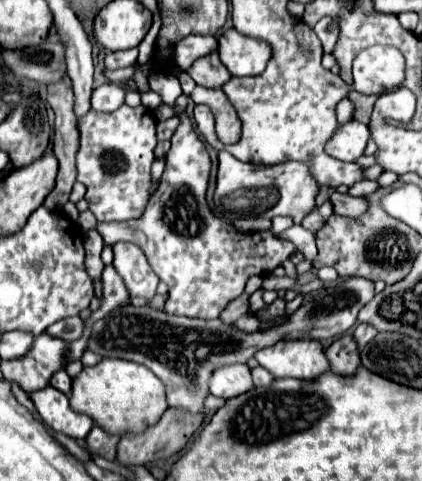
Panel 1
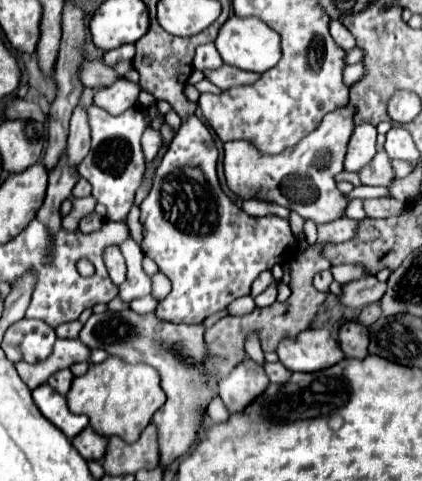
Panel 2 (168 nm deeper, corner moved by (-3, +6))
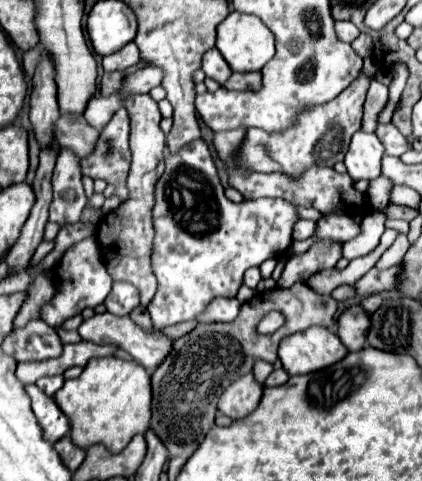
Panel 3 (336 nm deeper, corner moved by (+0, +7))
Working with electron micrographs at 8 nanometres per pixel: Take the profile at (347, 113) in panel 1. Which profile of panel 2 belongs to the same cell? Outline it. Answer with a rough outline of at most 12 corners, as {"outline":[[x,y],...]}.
{"outline":[[353,107],[279,155],[225,143],[229,191],[315,223],[343,217],[335,187]]}

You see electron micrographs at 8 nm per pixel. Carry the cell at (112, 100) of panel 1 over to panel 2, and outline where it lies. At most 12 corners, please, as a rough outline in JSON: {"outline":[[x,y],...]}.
{"outline":[[117,79],[99,89],[93,103],[111,115],[135,105],[141,87]]}

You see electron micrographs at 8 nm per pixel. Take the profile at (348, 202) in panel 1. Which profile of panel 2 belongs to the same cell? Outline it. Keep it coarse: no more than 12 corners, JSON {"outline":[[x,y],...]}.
{"outline":[[389,197],[365,199],[369,219],[383,219],[401,213],[405,203]]}

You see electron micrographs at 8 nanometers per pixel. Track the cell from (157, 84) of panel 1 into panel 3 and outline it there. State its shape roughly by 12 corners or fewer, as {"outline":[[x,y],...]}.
{"outline":[[202,138],[156,184],[156,330],[234,298],[296,208],[224,196]]}

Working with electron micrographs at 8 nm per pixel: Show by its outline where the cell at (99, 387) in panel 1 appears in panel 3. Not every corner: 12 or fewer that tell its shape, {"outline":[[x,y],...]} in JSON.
{"outline":[[92,358],[54,396],[82,448],[118,454],[150,422],[146,368]]}

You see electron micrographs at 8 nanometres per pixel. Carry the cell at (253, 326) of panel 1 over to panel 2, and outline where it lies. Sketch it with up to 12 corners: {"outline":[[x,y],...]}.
{"outline":[[255,333],[247,335],[245,351],[255,363],[263,365],[261,341]]}

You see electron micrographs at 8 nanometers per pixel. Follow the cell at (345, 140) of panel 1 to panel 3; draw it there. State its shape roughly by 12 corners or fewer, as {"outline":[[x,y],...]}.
{"outline":[[358,130],[344,158],[352,180],[380,176],[384,146]]}

